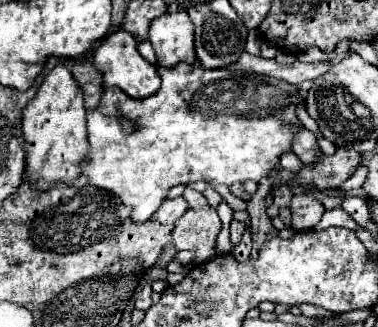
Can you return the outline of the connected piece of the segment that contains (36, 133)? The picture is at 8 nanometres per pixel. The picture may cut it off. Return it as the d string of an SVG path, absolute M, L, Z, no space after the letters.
M56 64L44 78L36 96L26 104L22 118L26 138L26 178L40 190L54 182L70 182L78 176L78 162L86 156L86 108L82 90L64 64Z

